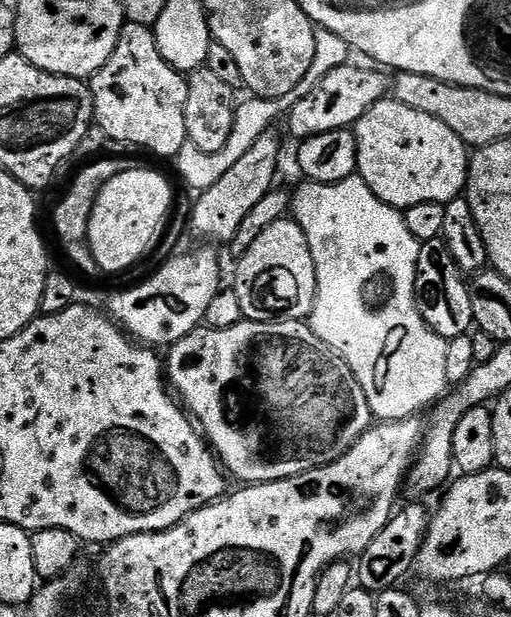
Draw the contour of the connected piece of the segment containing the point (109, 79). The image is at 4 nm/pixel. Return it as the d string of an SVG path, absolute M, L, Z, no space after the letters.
M126 24L112 59L89 78L94 100L94 120L107 138L151 149L158 157L177 158L186 143L184 111L188 103L187 78L173 69L156 47L154 30L148 25Z

